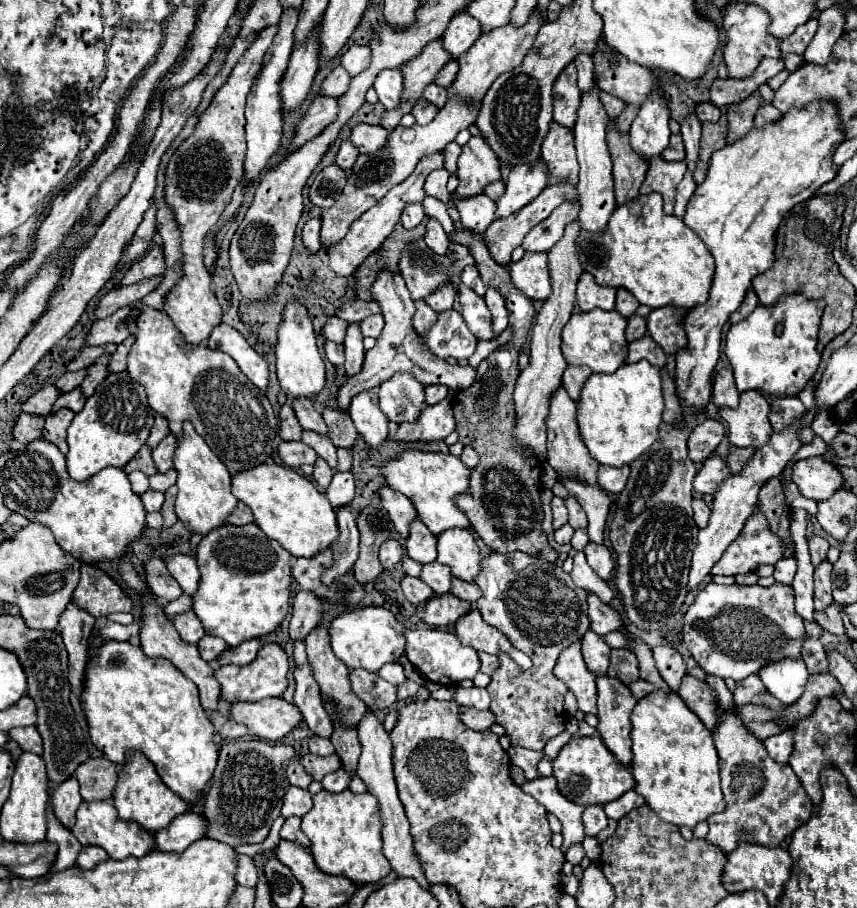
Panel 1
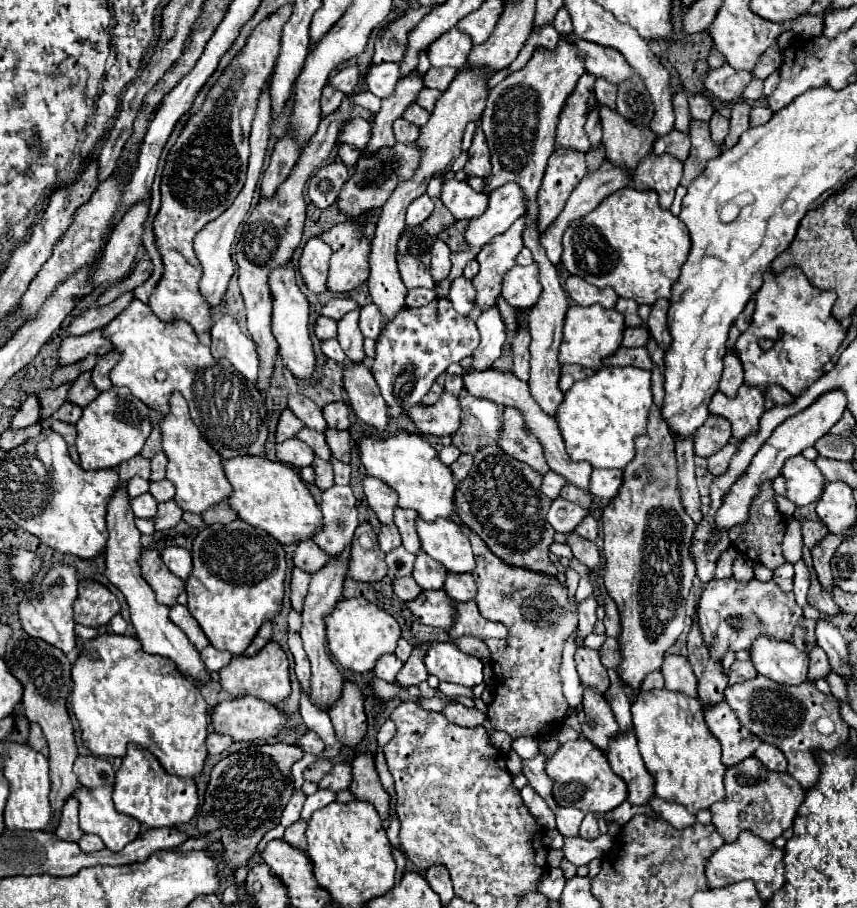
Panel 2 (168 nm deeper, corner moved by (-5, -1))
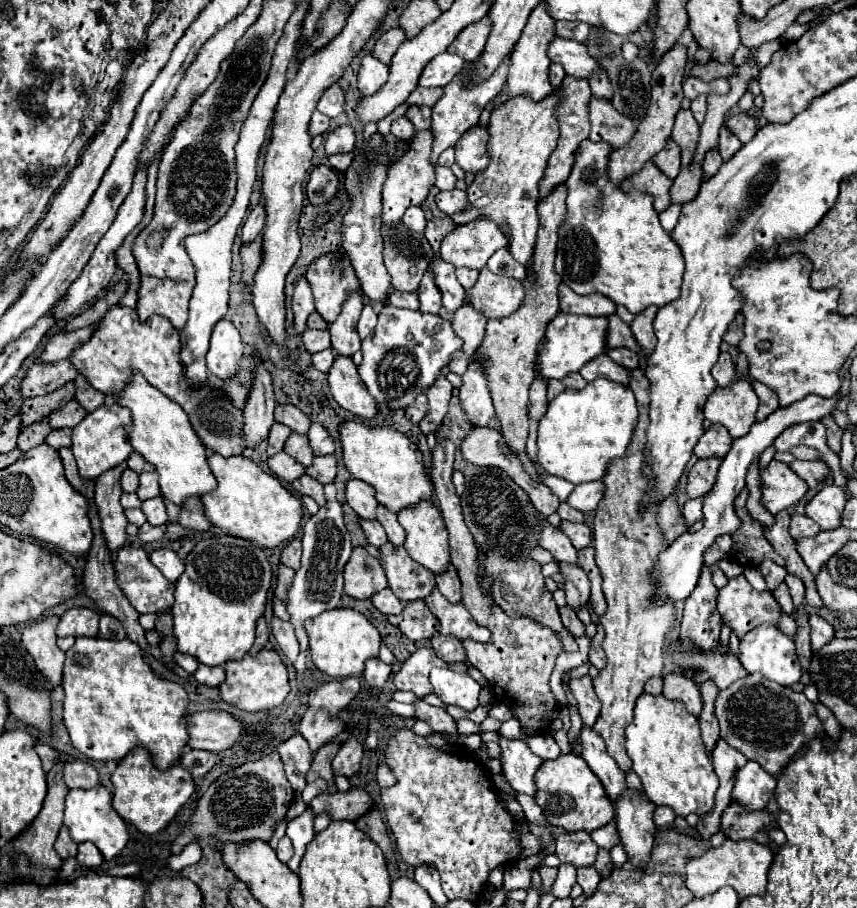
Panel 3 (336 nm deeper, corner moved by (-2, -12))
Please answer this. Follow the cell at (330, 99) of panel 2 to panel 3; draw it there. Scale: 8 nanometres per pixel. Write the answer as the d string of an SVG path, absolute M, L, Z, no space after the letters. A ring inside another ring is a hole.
M315 110L313 116L311 116L311 122L309 122L309 132L311 132L311 136L317 136L317 134L327 132L329 126L331 126L331 118L325 116L325 114L321 114L319 110Z

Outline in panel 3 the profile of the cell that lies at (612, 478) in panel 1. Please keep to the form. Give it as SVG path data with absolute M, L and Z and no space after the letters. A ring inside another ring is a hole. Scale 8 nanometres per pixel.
M599 480L599 482L579 484L579 486L571 492L571 496L567 498L567 502L569 502L573 508L581 510L581 512L593 512L593 510L599 506L599 502L603 500L603 496L605 496L605 484Z

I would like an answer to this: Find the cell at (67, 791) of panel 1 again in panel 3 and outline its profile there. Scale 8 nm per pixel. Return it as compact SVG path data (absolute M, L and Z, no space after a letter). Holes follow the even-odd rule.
M65 826L61 828L59 838L57 838L57 842L55 842L55 850L57 850L57 854L59 854L61 858L67 858L67 856L75 856L75 854L77 854L77 842L71 840L69 828L65 828Z

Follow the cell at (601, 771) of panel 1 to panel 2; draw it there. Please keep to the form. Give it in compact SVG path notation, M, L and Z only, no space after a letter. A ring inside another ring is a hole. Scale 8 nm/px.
M576 739L560 745L560 749L546 761L546 773L554 781L552 795L560 807L576 807L582 813L608 813L626 801L626 785L612 771L606 755L588 739Z

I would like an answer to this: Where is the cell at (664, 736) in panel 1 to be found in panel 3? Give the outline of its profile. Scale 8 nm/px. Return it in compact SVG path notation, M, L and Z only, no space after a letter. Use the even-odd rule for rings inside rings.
M641 694L635 706L635 718L625 730L625 740L633 770L641 778L647 798L655 806L669 806L677 816L687 816L691 812L703 816L713 808L719 778L715 776L701 740L699 720L687 712L683 702Z

